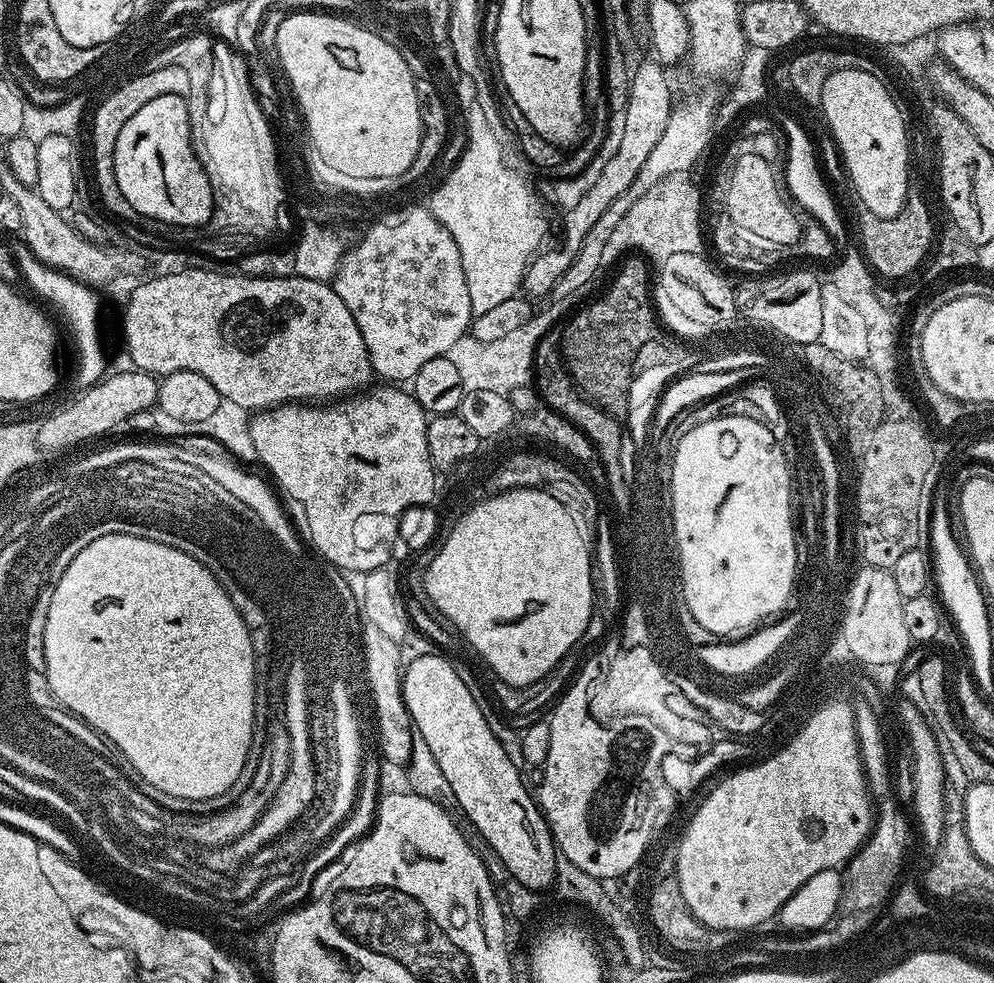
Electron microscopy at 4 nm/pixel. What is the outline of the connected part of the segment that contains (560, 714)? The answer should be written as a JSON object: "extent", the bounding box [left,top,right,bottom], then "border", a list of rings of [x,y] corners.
{"extent":[538,695,608,861],"border":[[[561,695],[559,701],[563,702],[564,708],[555,705],[551,709],[552,716],[548,720],[550,726],[550,754],[548,763],[543,765],[545,781],[538,793],[538,804],[544,814],[544,819],[548,821],[548,826],[552,830],[552,839],[558,849],[559,855],[565,861],[572,857],[572,854],[594,854],[600,856],[600,848],[592,844],[592,836],[584,832],[584,804],[588,804],[588,796],[592,796],[592,788],[588,788],[588,772],[596,768],[596,772],[604,772],[604,756],[608,756],[608,732],[600,732],[596,724],[572,724],[568,728],[568,699]]]}

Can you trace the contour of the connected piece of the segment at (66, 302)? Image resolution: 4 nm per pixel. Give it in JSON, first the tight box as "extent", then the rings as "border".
{"extent":[14,242,107,389],"border":[[[22,242],[14,248],[16,263],[20,267],[23,279],[42,298],[50,302],[68,324],[68,328],[76,342],[78,350],[78,382],[81,389],[90,389],[100,382],[107,373],[106,358],[100,342],[100,332],[97,328],[100,314],[99,293],[88,284],[74,279],[48,265],[42,263],[28,246]]]}

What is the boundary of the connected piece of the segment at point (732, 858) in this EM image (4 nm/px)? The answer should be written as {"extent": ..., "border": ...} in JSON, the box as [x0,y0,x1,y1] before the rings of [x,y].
{"extent":[682,706,874,933],"border":[[[843,706],[820,712],[788,752],[763,767],[751,768],[746,774],[727,780],[700,816],[687,821],[692,833],[689,840],[684,840],[682,853],[686,903],[692,904],[702,919],[736,928],[739,933],[766,923],[771,916],[773,919],[808,878],[819,871],[847,865],[863,847],[874,828],[868,790],[870,784],[861,764],[859,744],[852,744],[850,713],[844,712]]]}

